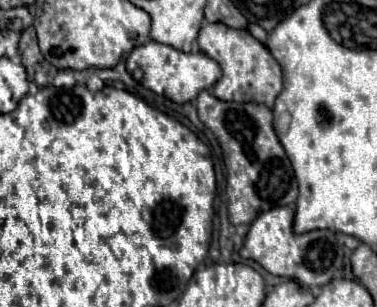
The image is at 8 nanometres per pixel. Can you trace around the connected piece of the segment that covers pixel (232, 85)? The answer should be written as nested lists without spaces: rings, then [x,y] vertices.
[[[205,23],[197,37],[199,49],[213,57],[221,69],[223,77],[215,83],[213,95],[221,101],[257,101],[273,107],[277,95],[281,93],[281,67],[271,57],[267,47],[251,37],[247,29],[233,29],[221,23]]]

